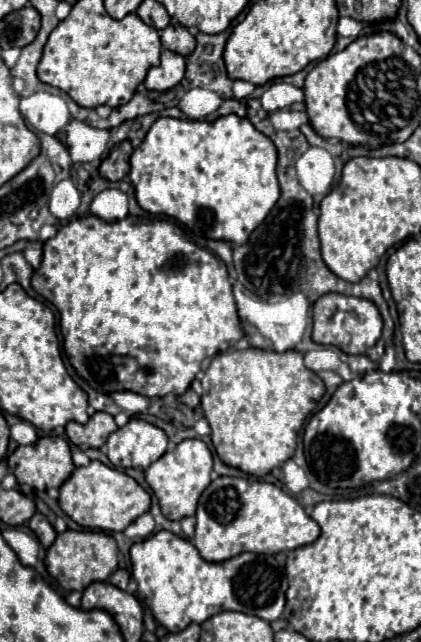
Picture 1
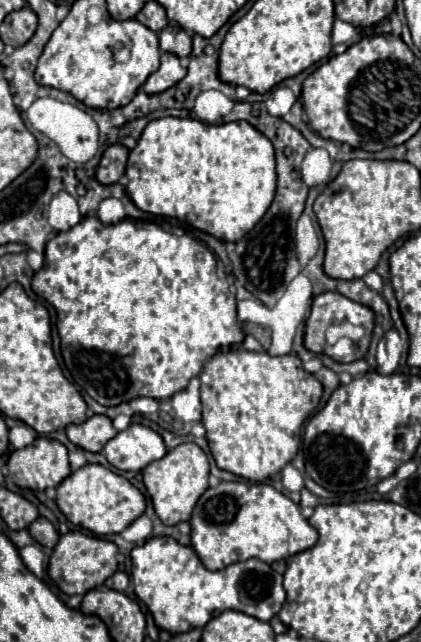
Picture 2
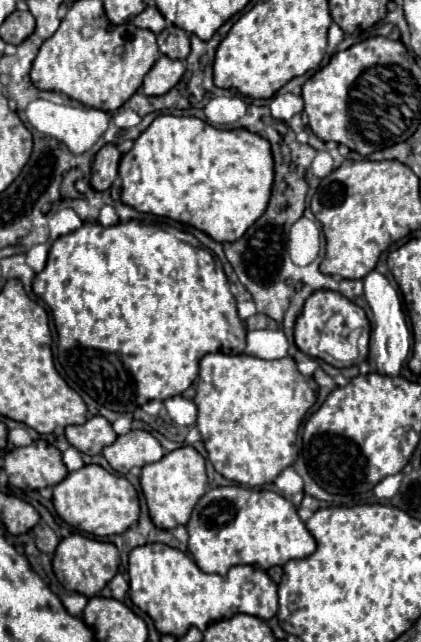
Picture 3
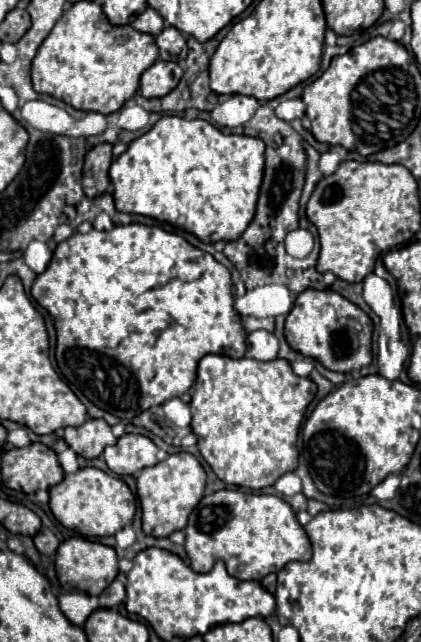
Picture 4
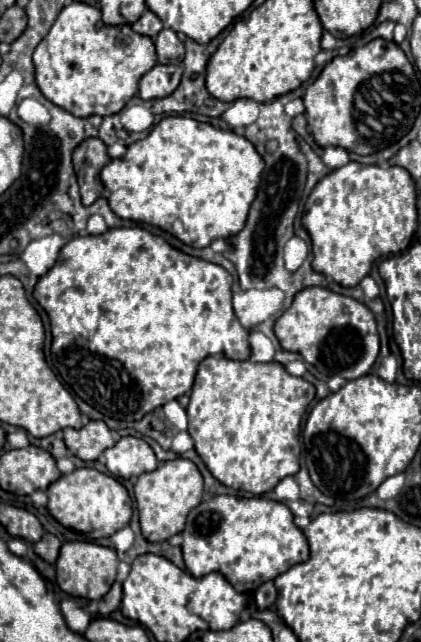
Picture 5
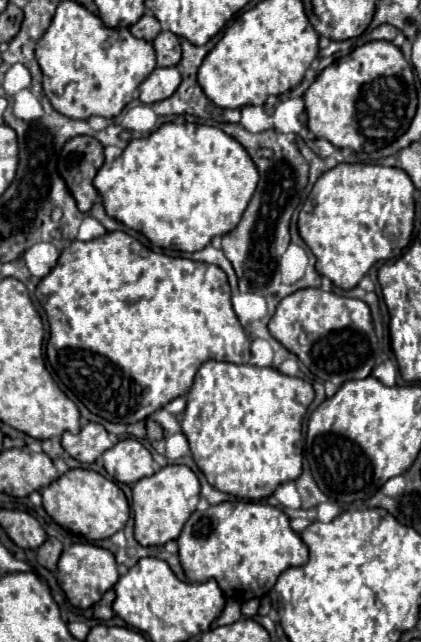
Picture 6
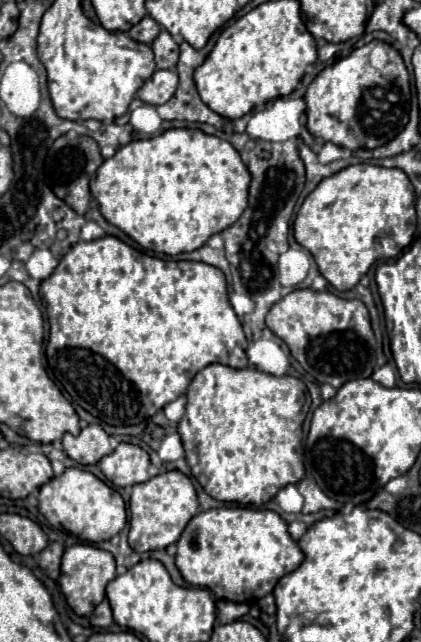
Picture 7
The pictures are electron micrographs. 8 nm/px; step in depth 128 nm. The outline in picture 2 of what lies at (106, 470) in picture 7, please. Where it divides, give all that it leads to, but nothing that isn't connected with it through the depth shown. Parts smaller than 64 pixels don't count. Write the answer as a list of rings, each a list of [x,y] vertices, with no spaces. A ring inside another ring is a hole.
[[[130,424],[106,442],[104,454],[108,462],[118,470],[140,472],[150,462],[160,460],[166,454],[164,440],[158,432],[142,424]]]

